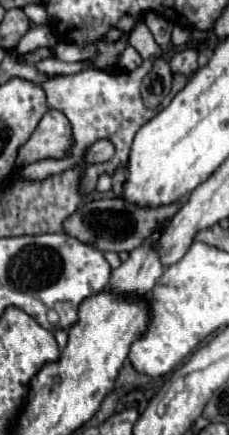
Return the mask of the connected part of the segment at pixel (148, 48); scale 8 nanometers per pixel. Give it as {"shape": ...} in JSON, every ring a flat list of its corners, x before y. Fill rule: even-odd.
{"shape":[[139,21,137,27,131,31,129,43,137,49,137,53,139,53,143,59,153,59,153,57,159,57,159,55,163,53,163,49,155,43,151,31,147,29,147,25,145,25,143,21]]}

